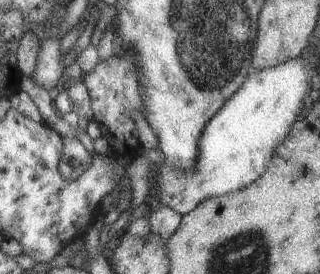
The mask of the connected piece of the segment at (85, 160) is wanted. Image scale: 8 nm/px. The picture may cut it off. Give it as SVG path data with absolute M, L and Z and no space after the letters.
M62 134L64 146L59 162L61 175L68 180L77 180L91 165L91 156L76 137Z

